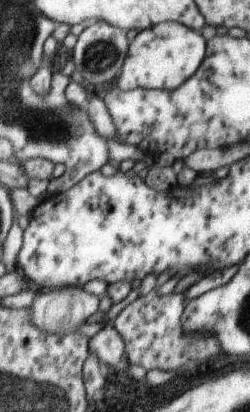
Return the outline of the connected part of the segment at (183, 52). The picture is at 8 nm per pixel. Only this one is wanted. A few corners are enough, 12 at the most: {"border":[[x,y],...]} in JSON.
{"border":[[165,22],[130,42],[117,84],[172,92],[197,72],[207,39]]}

